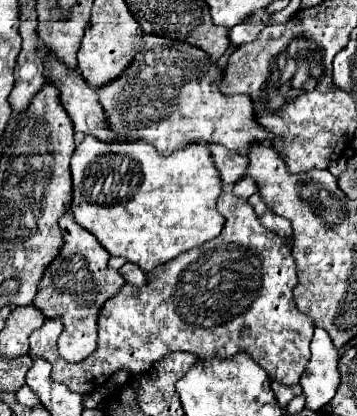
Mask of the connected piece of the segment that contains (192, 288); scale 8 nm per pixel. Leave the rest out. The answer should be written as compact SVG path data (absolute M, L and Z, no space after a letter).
M224 190L218 198L218 212L226 218L220 236L210 242L184 252L182 256L154 268L146 274L144 286L124 284L118 294L108 298L98 314L98 350L82 362L66 362L60 358L56 340L64 328L60 318L46 318L42 328L30 334L30 356L42 354L52 366L56 382L68 386L68 390L78 394L94 392L100 382L104 384L116 370L126 368L134 376L150 370L158 358L172 352L190 352L198 358L220 356L228 358L236 352L248 352L272 380L280 384L296 384L296 380L306 370L310 358L310 340L314 332L314 322L308 314L300 312L294 304L292 290L296 286L296 262L292 258L290 240L278 238L274 232L264 228L246 198L238 198L232 190Z

